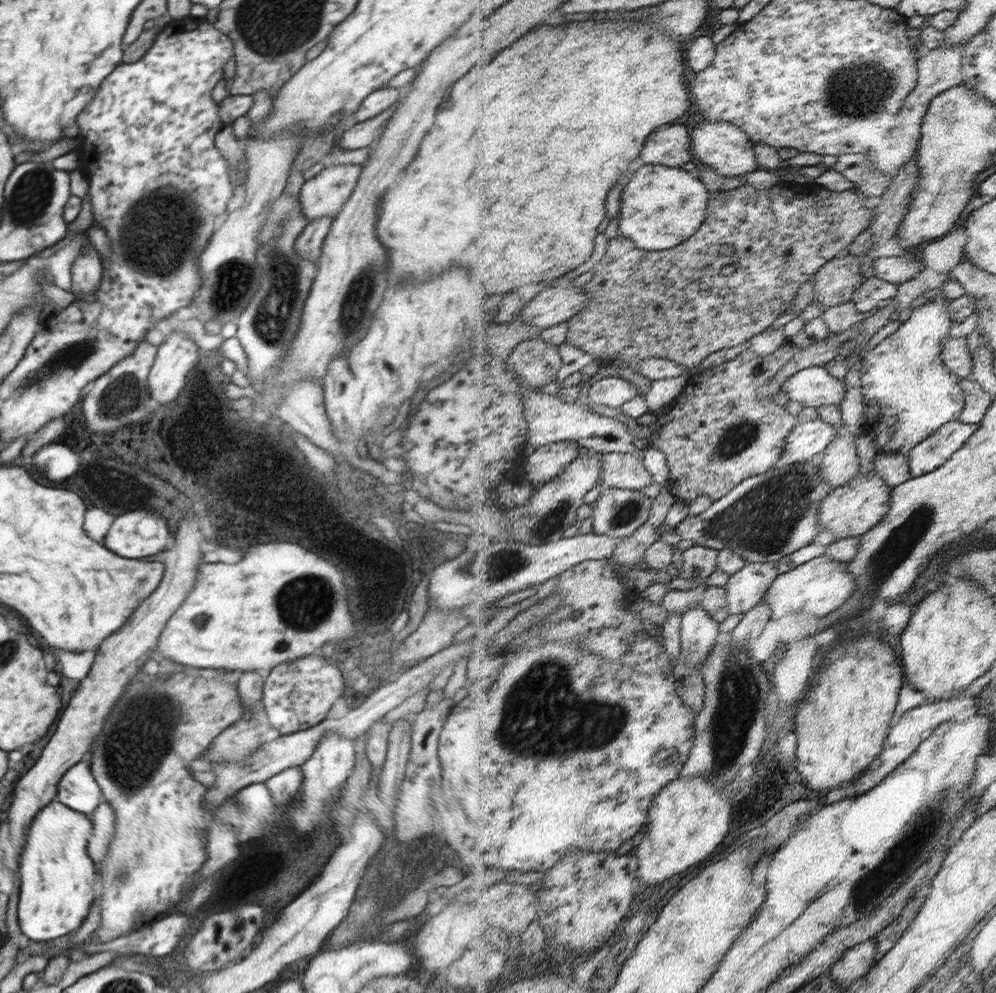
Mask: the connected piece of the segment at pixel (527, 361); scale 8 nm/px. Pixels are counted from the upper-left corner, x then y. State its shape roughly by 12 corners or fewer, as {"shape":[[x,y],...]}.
{"shape":[[539,334],[518,344],[511,361],[533,389],[558,381],[560,345]]}

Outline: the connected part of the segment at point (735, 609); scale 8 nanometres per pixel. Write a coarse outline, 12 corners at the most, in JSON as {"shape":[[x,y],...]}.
{"shape":[[776,561],[730,576],[731,614],[749,613],[780,575]]}

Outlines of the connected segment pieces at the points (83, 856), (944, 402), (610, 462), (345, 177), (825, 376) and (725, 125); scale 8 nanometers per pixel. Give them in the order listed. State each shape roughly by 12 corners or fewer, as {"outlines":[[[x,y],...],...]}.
{"outlines":[[[55,799],[17,871],[26,941],[80,928],[98,874],[93,825]],[[932,293],[868,352],[866,418],[879,452],[912,453],[958,419],[955,332]],[[643,455],[604,456],[606,487],[641,492],[655,482]],[[334,165],[306,178],[299,193],[308,222],[336,218],[361,165]],[[825,365],[802,370],[782,385],[807,407],[838,404],[846,380]],[[705,118],[693,151],[722,175],[760,169],[757,142],[732,121]]]}

